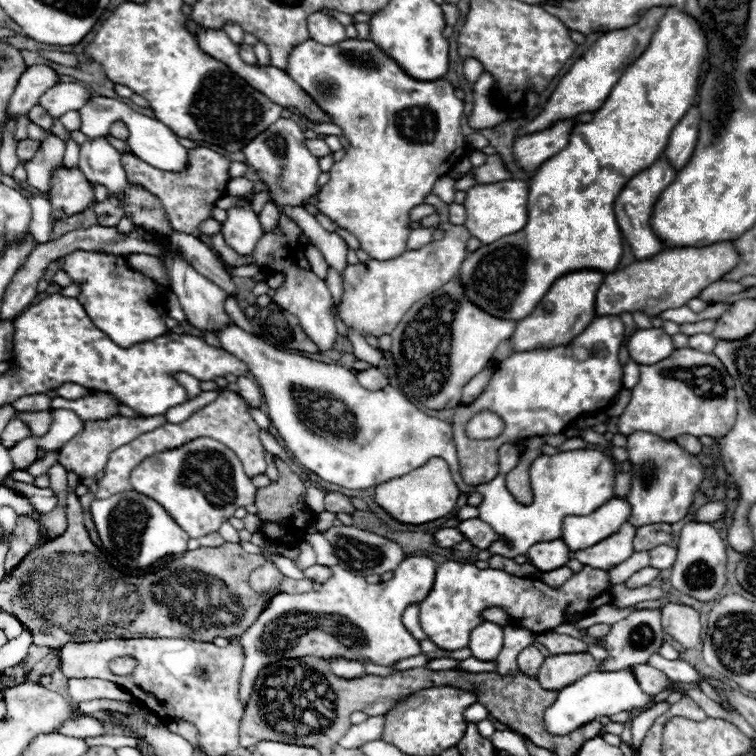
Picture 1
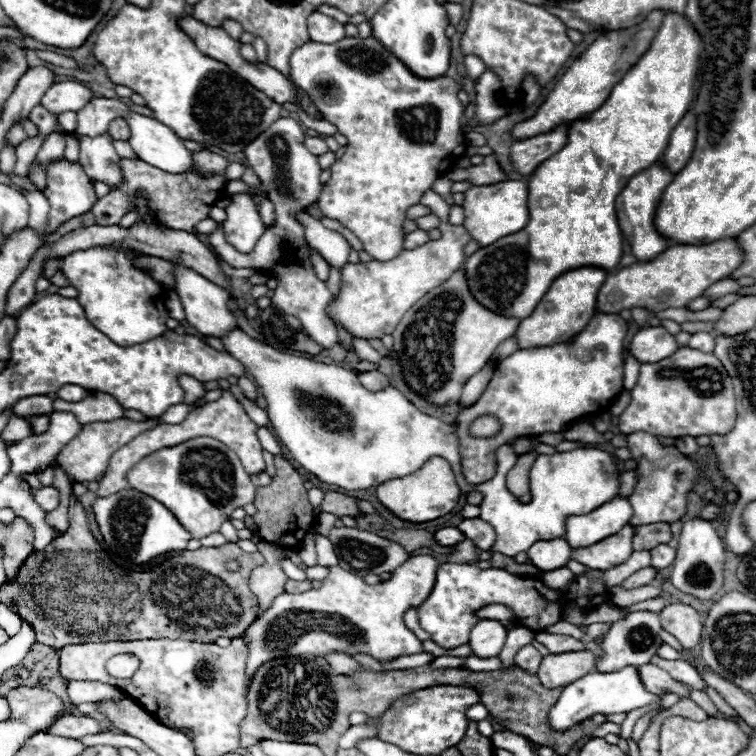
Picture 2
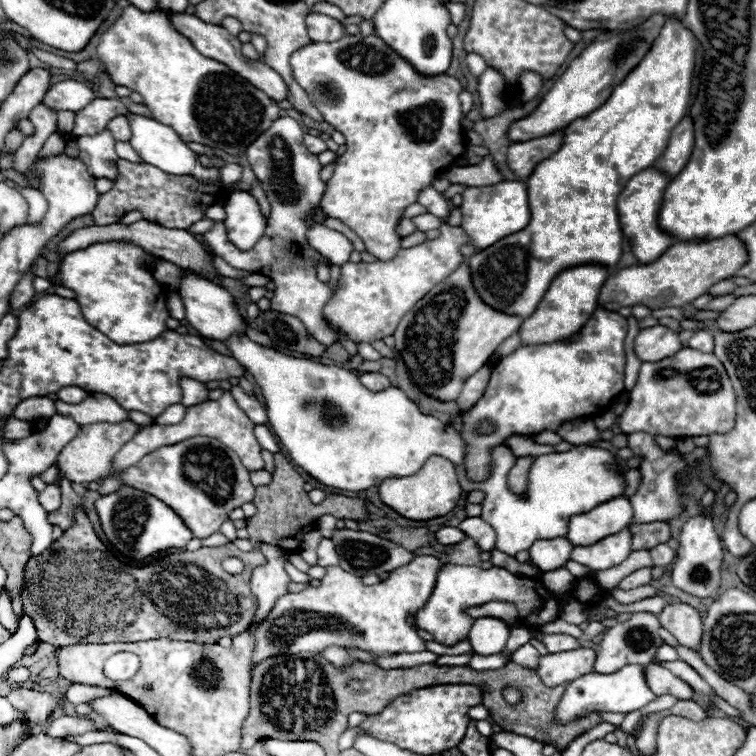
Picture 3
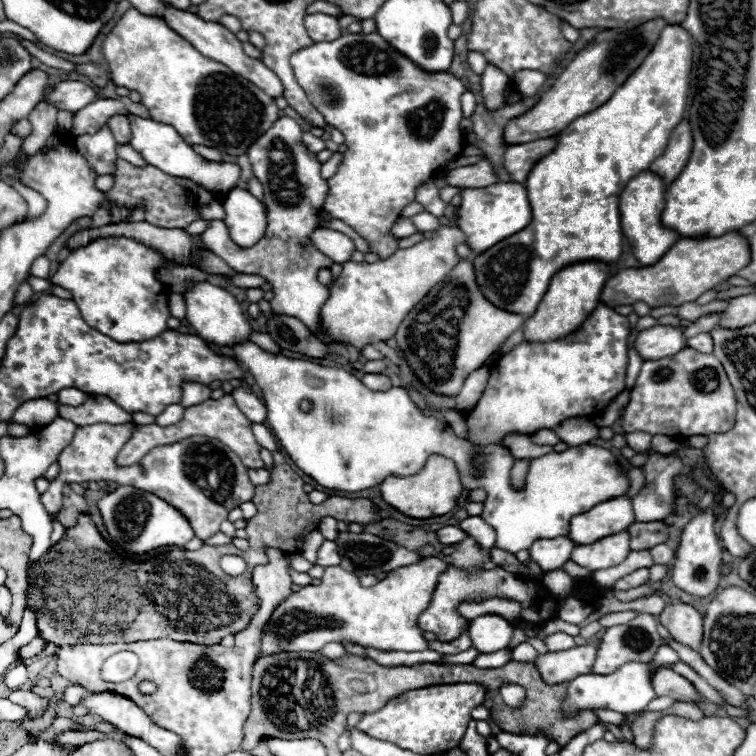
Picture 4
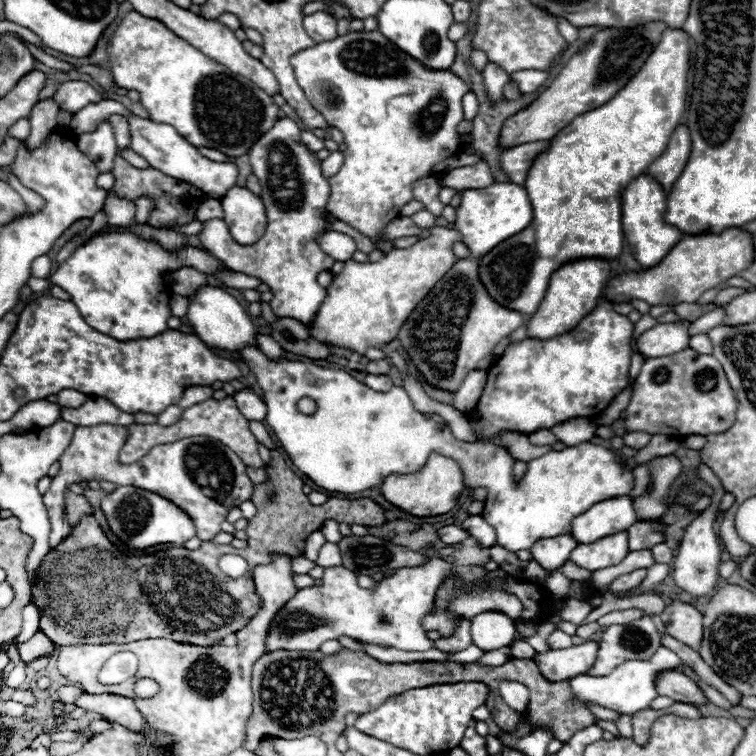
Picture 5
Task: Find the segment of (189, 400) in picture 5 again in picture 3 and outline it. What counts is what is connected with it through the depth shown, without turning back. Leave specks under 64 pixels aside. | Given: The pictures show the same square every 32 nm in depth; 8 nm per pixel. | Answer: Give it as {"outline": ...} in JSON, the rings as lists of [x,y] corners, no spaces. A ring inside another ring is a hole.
{"outline":[[[182,378],[180,386],[184,390],[184,398],[182,398],[184,406],[194,406],[194,404],[200,404],[208,398],[208,388],[192,378]]]}

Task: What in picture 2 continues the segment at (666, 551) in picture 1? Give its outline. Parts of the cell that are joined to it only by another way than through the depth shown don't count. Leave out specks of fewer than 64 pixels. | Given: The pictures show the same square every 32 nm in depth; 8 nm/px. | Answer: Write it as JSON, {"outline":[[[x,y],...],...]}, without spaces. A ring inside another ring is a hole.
{"outline":[[[660,544],[660,546],[652,548],[650,554],[652,554],[652,566],[658,570],[664,570],[664,568],[672,566],[672,562],[676,558],[676,548],[672,548],[668,544]]]}

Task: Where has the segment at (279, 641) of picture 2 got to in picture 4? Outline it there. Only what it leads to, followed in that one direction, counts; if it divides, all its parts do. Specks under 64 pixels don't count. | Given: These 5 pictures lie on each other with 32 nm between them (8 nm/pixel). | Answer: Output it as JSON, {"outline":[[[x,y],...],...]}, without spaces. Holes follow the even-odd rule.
{"outline":[[[424,556],[412,566],[392,570],[388,578],[370,588],[364,588],[356,574],[340,566],[326,568],[320,586],[306,586],[276,606],[262,630],[258,658],[276,652],[320,652],[328,642],[350,642],[386,652],[422,652],[428,648],[428,642],[418,628],[418,614],[428,608],[438,576],[446,566],[440,558]]]}

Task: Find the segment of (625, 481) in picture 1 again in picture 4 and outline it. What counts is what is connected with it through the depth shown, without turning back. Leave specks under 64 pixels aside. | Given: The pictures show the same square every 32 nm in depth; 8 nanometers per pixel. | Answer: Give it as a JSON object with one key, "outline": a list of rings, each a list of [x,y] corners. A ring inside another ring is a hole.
{"outline":[[[632,468],[632,470],[628,472],[628,478],[630,478],[630,488],[628,488],[626,494],[640,492],[640,488],[642,488],[642,484],[644,484],[644,472],[642,472],[642,468]]]}

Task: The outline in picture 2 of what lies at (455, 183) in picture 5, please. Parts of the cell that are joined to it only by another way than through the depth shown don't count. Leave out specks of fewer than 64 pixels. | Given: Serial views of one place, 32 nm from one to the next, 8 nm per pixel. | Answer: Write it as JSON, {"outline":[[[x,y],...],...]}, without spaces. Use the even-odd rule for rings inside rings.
{"outline":[[[486,156],[484,162],[480,166],[472,166],[468,170],[448,170],[446,178],[450,178],[452,182],[460,182],[460,180],[470,180],[474,186],[476,184],[496,184],[496,182],[502,182],[506,180],[508,176],[504,174],[504,170],[500,168],[496,156]]]}

